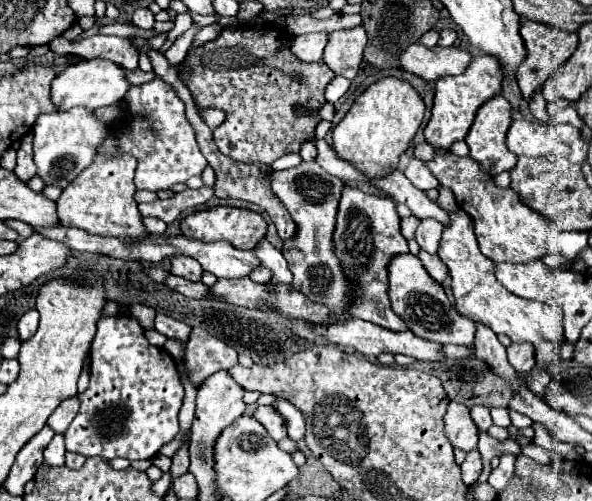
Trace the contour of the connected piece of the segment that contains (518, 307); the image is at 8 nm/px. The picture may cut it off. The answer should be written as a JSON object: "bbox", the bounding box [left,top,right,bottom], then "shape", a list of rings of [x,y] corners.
{"bbox":[439,211,565,397],"shape":[[[457,211],[451,217],[451,225],[443,231],[441,247],[439,247],[439,257],[441,261],[449,267],[449,273],[453,277],[451,289],[455,297],[455,309],[459,315],[473,319],[481,325],[491,327],[497,335],[503,333],[507,335],[513,343],[531,343],[535,347],[535,367],[531,369],[531,377],[527,379],[527,387],[543,397],[543,387],[551,381],[551,369],[559,361],[559,347],[565,341],[563,335],[563,311],[561,309],[551,309],[543,303],[529,301],[529,299],[519,299],[517,295],[511,295],[493,275],[493,261],[487,259],[475,239],[471,219],[467,213]]]}

